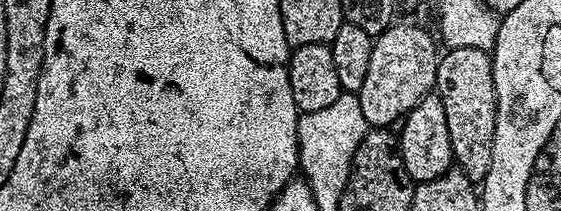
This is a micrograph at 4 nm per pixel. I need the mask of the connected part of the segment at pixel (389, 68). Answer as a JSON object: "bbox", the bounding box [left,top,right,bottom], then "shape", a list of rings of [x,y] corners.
{"bbox":[357,23,437,128],"shape":[[[392,23],[390,28],[380,32],[373,40],[373,54],[369,58],[369,71],[365,74],[365,82],[361,82],[361,90],[357,94],[361,102],[361,114],[365,114],[365,122],[371,128],[387,128],[391,123],[402,121],[413,106],[435,87],[435,70],[437,55],[435,44],[429,33],[415,24]]]}

